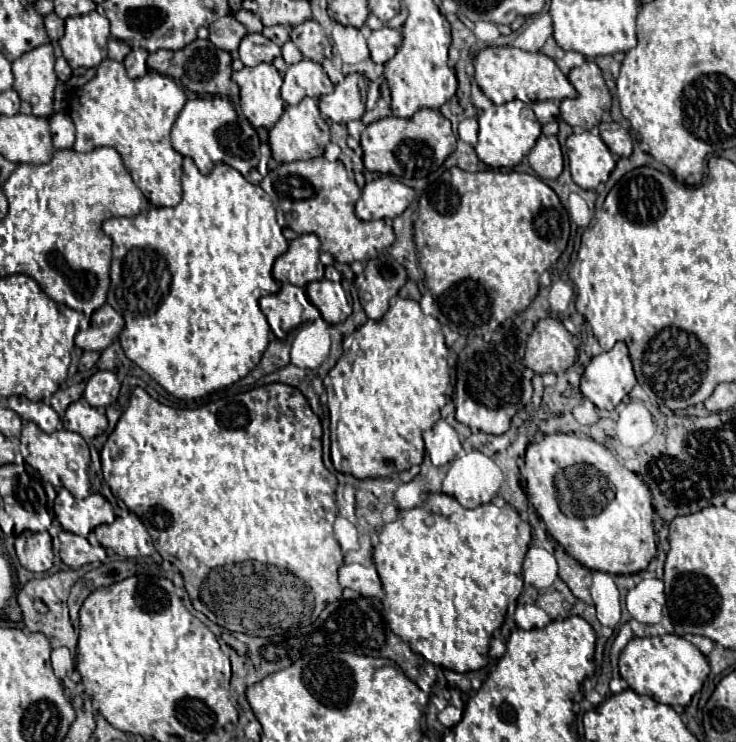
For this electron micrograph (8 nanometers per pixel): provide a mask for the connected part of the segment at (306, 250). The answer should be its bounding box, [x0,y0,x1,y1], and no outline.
[272,233,325,285]

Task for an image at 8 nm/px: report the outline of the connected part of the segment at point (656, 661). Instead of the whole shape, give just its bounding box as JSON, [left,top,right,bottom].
[620,635,710,707]

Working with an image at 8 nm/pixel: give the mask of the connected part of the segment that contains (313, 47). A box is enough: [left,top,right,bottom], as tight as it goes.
[290,19,332,63]

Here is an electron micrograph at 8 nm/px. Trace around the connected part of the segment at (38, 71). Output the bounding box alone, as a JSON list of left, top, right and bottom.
[12,45,58,117]

